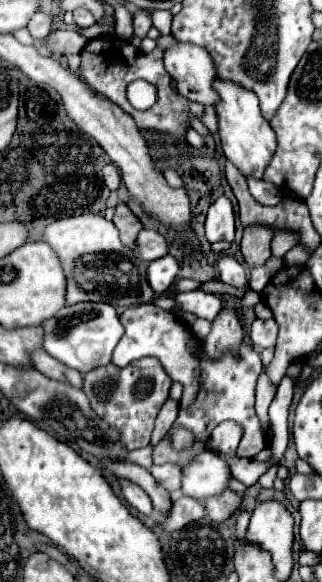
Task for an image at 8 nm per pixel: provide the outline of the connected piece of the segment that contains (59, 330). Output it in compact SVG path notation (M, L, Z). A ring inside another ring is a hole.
M77 303L63 307L53 319L43 323L45 343L43 349L65 363L71 369L81 373L93 371L111 361L111 353L119 339L123 337L123 325L119 321L119 313L109 303Z

